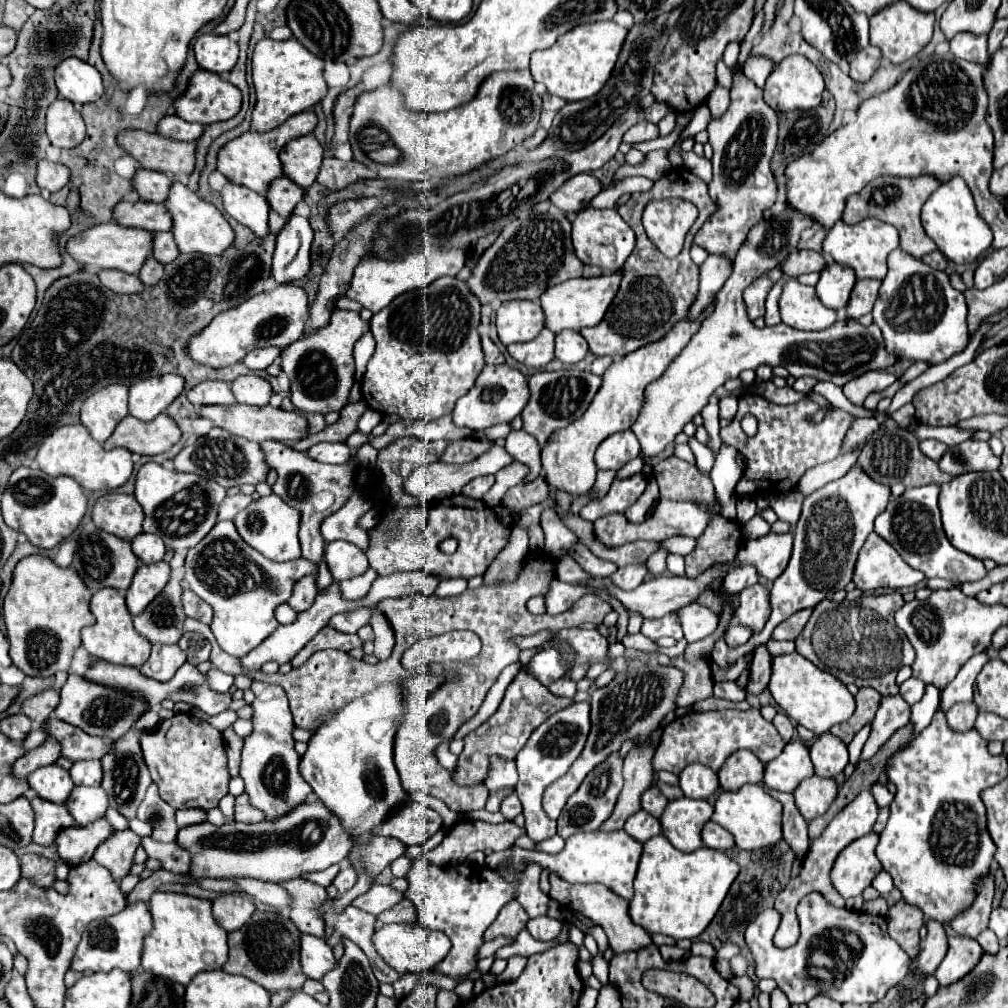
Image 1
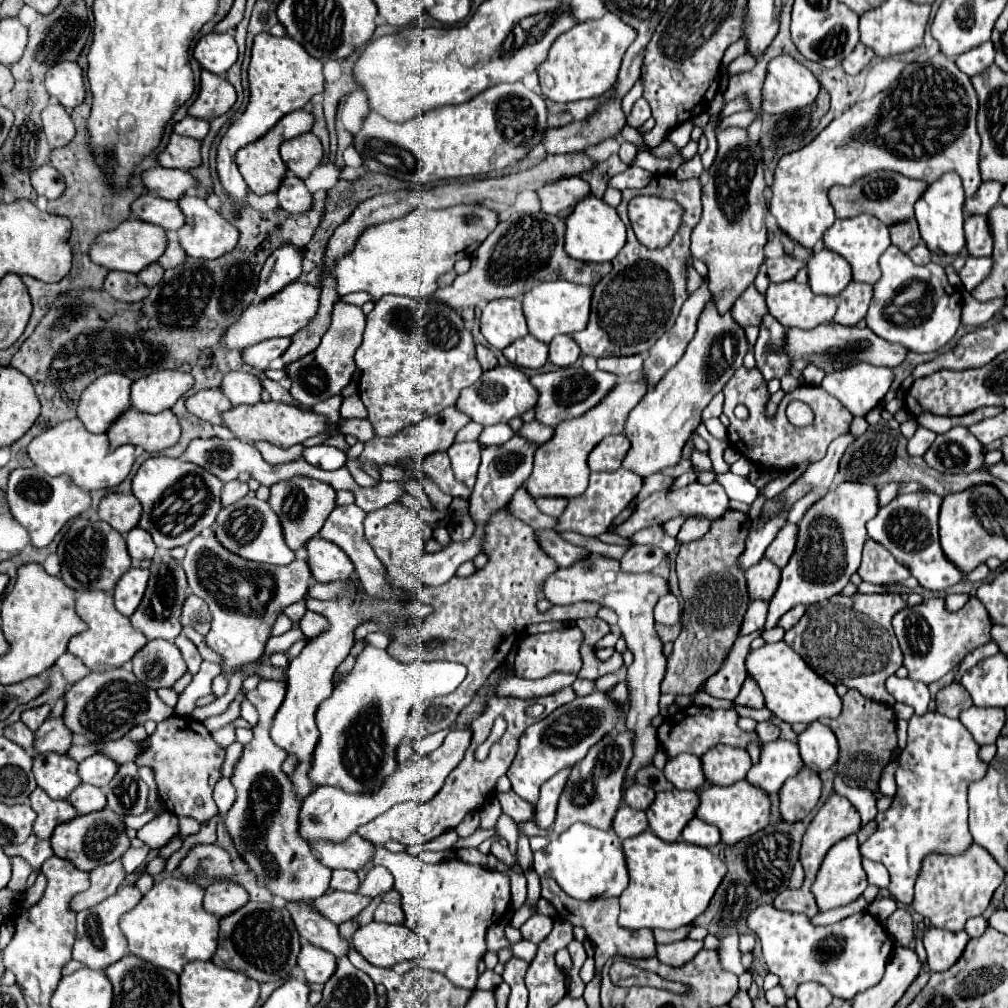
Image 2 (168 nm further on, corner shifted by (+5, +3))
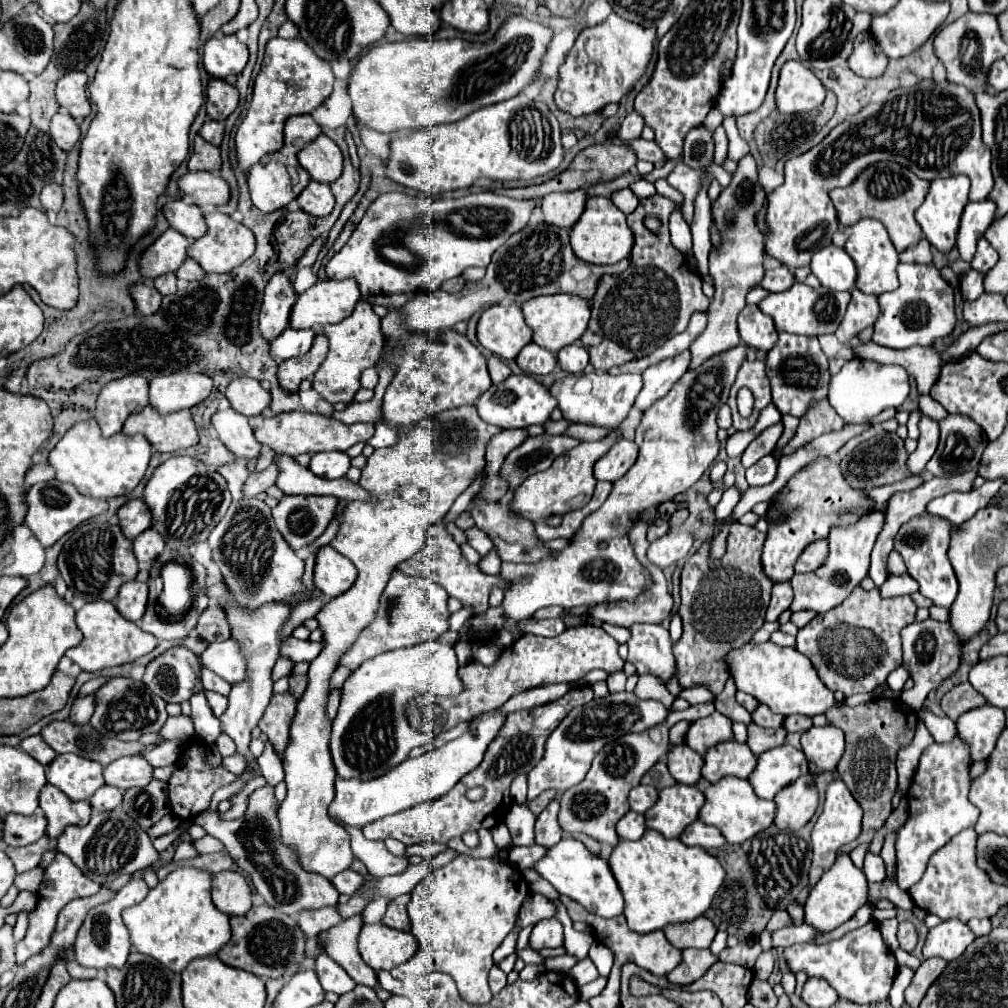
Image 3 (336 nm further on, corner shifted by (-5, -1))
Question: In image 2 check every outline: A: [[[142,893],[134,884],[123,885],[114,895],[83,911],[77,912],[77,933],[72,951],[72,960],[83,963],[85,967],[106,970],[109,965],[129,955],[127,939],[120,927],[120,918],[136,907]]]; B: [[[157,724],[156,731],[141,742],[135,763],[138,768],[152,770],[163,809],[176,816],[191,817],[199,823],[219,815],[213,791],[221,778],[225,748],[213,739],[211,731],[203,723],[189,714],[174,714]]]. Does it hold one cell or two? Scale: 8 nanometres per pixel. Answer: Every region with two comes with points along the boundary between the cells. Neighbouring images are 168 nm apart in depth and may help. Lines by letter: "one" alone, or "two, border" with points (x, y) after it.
A: one
B: one

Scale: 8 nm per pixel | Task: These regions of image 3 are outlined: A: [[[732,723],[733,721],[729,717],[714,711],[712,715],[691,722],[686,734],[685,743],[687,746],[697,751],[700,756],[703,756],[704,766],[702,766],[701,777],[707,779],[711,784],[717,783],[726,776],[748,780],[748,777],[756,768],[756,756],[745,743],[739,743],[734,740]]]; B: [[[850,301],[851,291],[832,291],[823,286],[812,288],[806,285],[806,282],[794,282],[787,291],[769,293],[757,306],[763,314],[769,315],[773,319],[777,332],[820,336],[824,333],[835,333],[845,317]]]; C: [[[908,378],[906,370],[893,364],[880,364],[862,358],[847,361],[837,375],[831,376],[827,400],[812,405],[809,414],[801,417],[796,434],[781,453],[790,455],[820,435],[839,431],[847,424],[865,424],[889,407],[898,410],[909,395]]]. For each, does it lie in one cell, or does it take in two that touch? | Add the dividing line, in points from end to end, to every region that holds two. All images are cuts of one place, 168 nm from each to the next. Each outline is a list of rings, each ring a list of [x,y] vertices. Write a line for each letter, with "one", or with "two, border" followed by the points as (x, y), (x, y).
A: two, border (733, 740), (718, 742), (710, 746), (702, 755)
B: one
C: two, border (827, 399), (833, 410), (846, 424)

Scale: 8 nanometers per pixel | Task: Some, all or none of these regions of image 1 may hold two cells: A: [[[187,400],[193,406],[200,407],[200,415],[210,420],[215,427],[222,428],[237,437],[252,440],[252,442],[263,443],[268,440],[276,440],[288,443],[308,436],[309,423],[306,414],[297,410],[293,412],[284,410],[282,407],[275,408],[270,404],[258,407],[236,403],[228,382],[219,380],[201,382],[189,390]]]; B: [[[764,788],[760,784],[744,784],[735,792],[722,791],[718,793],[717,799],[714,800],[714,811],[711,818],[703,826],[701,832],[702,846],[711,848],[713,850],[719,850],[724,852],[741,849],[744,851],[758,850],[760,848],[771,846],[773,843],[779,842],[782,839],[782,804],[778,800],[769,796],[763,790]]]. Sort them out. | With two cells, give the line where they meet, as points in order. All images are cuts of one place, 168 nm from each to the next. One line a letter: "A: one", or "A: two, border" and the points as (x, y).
A: two, border (235, 403), (229, 405), (209, 404), (200, 407)
B: two, border (709, 819), (721, 825), (732, 836), (736, 847)

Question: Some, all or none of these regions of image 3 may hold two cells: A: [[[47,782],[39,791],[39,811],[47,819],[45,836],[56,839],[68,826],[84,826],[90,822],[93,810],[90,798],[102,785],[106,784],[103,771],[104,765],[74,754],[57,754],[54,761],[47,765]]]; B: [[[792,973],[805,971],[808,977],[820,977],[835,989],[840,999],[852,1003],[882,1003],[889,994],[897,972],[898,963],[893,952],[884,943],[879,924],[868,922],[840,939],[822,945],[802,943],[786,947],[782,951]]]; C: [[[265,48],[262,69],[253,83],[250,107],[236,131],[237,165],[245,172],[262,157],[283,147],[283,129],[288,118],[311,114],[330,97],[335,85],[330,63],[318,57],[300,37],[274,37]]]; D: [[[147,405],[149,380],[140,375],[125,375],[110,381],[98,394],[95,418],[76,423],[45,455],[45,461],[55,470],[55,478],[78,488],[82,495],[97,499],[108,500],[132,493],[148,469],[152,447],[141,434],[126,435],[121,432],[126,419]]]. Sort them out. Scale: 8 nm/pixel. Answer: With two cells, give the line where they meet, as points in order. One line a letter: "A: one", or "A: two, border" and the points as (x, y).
A: two, border (46, 782), (57, 786), (73, 800), (88, 800)
B: one
C: one
D: two, border (95, 418), (94, 420), (103, 435), (109, 436), (120, 432)

